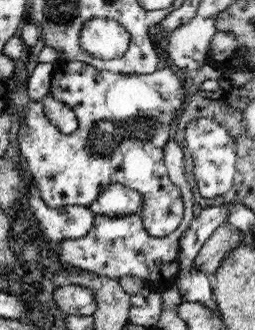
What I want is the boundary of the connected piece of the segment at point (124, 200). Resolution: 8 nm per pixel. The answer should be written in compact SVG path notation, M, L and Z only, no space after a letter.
M121 184L107 185L89 207L96 215L123 217L138 215L141 209L141 194Z

